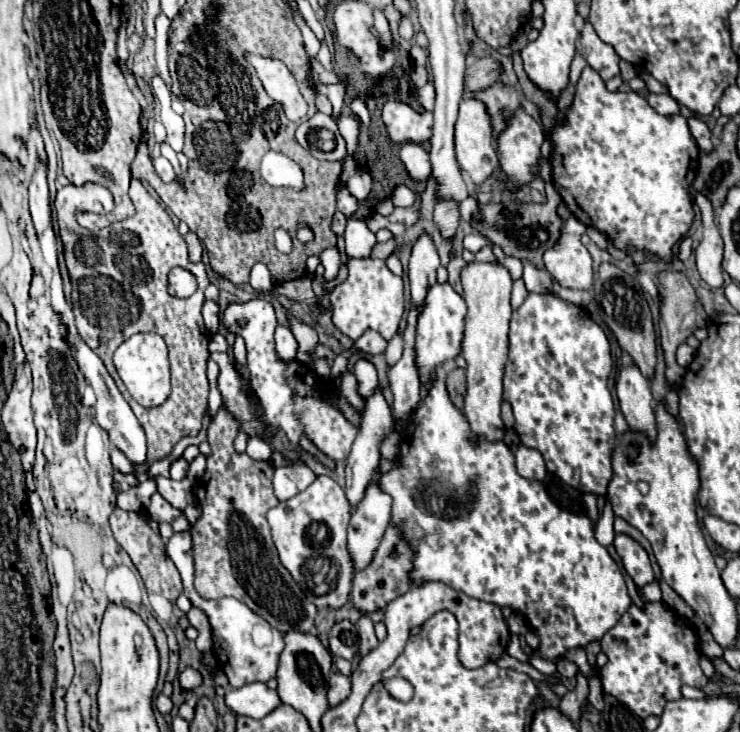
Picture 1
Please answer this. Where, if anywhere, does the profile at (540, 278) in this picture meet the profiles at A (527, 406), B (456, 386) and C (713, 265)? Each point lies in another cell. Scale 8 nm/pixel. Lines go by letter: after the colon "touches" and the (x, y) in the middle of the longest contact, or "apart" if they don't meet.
A: touches (540, 292)
B: apart
C: apart

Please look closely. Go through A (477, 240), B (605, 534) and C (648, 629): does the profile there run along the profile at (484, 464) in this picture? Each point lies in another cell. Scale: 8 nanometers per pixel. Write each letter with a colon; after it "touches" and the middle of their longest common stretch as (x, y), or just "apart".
A: apart
B: touches (595, 538)
C: touches (616, 622)

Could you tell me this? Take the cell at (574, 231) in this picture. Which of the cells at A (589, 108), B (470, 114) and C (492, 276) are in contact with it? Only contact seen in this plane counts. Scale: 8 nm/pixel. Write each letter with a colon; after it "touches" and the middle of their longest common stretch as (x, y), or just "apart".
A: touches (579, 221)
B: apart
C: apart

